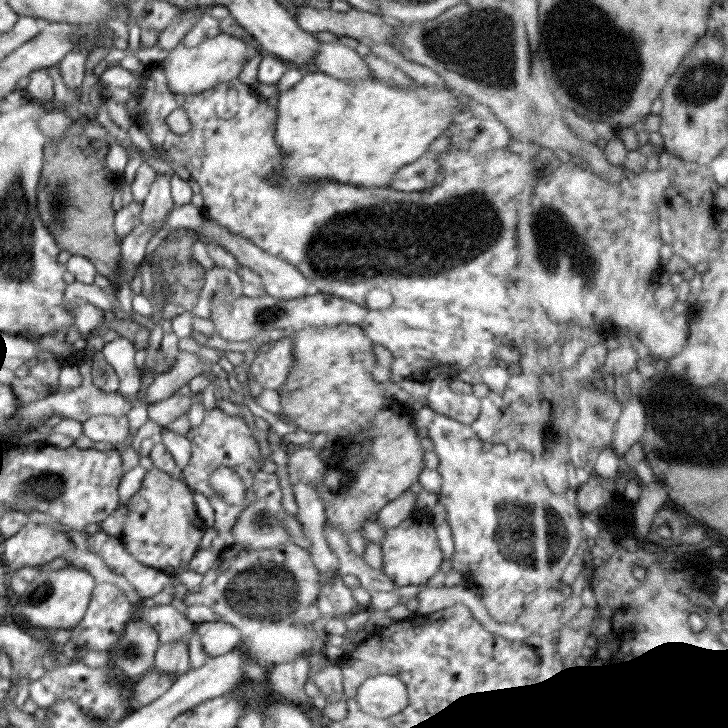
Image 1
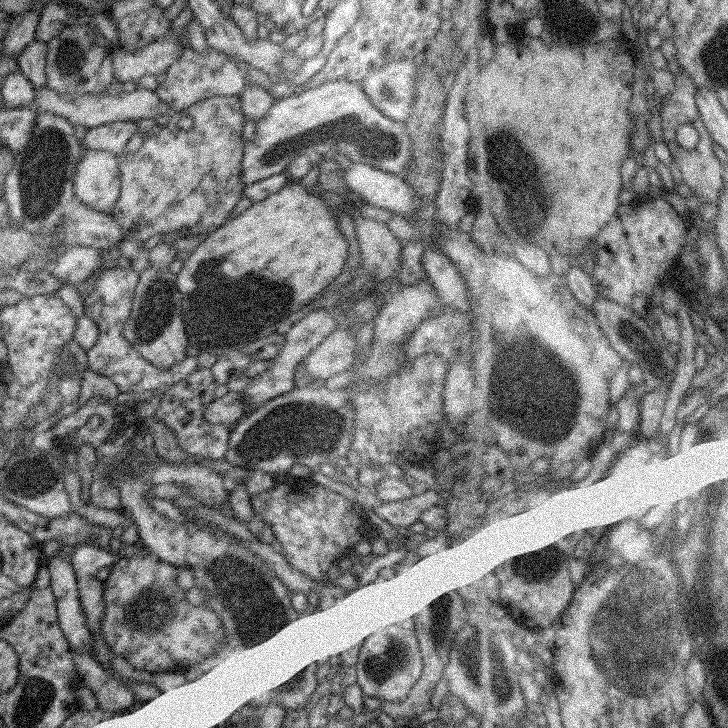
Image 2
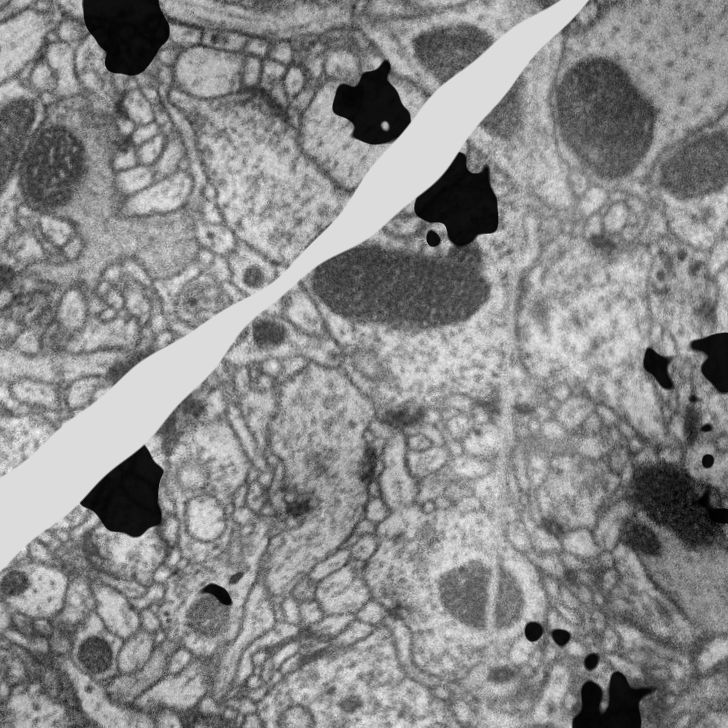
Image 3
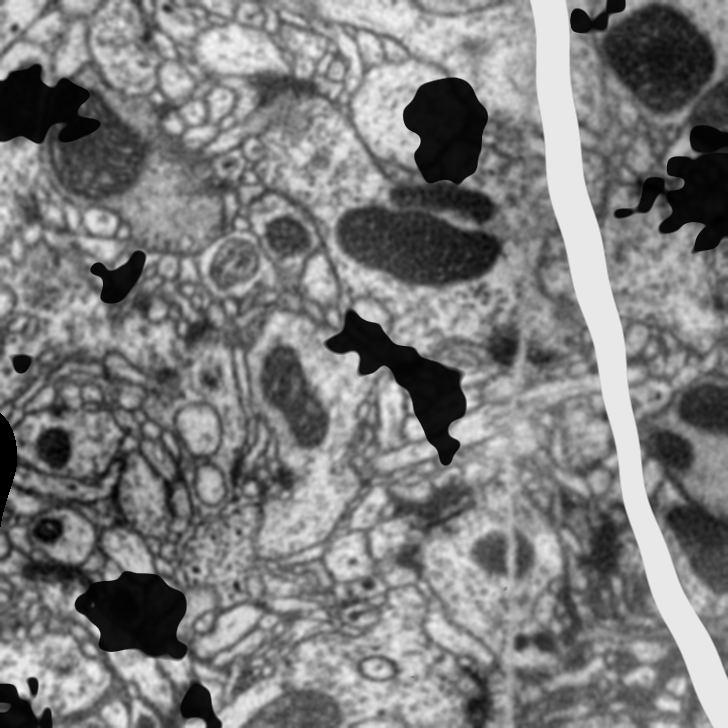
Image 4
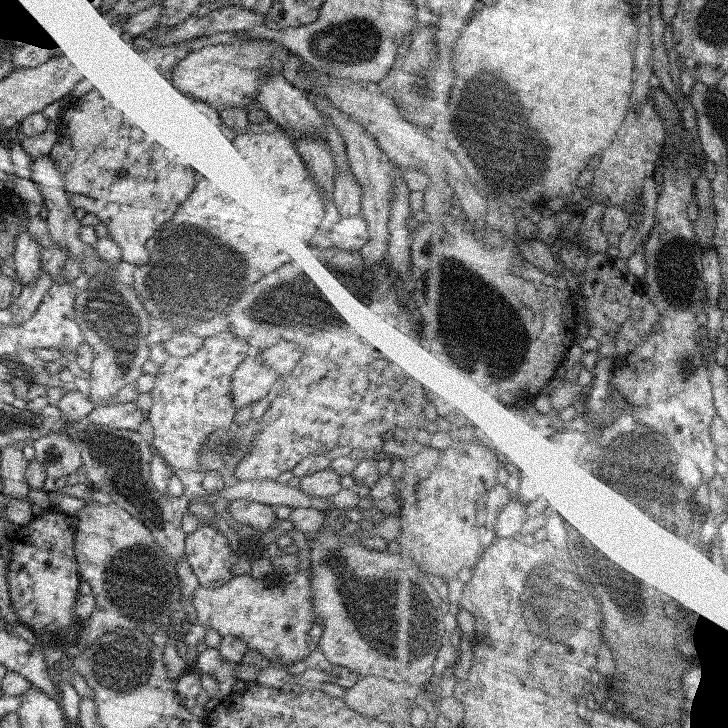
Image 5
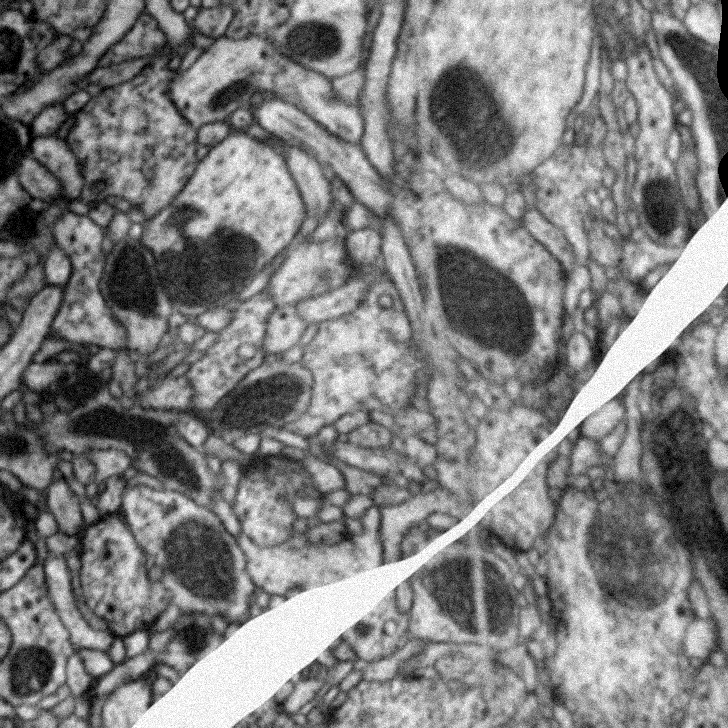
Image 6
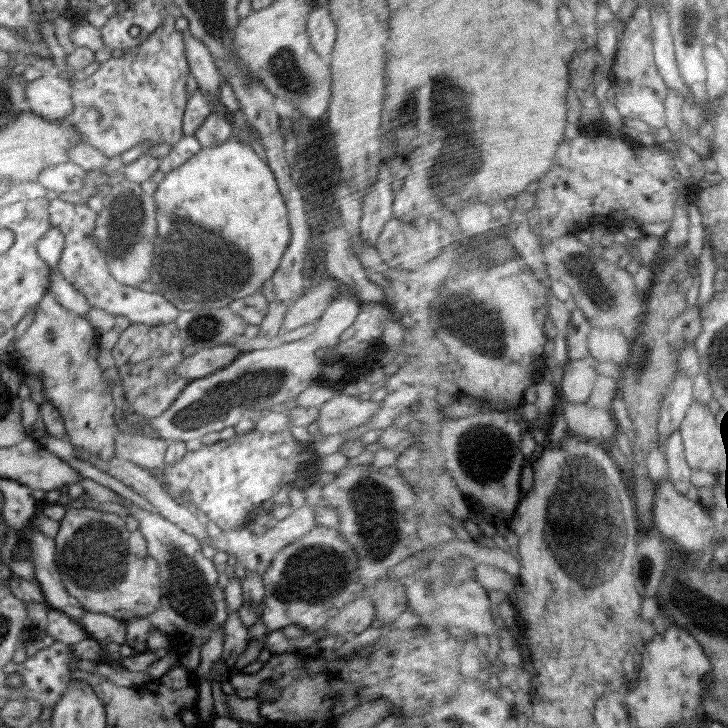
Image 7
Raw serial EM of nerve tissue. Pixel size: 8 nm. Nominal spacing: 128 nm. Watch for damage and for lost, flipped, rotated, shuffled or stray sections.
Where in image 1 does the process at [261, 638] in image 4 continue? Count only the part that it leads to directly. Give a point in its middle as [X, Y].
[336, 599]

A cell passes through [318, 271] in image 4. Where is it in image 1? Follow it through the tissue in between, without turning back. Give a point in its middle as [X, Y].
[281, 279]

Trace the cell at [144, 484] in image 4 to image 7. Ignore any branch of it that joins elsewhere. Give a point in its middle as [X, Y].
[94, 557]

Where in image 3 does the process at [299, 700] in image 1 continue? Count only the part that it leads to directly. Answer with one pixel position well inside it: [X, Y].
[257, 619]

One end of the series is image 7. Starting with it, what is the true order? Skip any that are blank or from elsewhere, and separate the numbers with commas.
7, 2, 6, 5, 1, 3, 4

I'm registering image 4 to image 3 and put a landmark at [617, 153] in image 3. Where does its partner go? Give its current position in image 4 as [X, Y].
[667, 99]

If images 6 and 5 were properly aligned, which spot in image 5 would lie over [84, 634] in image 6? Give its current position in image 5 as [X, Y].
[10, 644]

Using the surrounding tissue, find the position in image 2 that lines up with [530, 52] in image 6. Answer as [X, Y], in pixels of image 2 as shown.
[580, 116]

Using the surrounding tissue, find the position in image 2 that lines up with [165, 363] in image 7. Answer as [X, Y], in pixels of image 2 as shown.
[207, 408]

